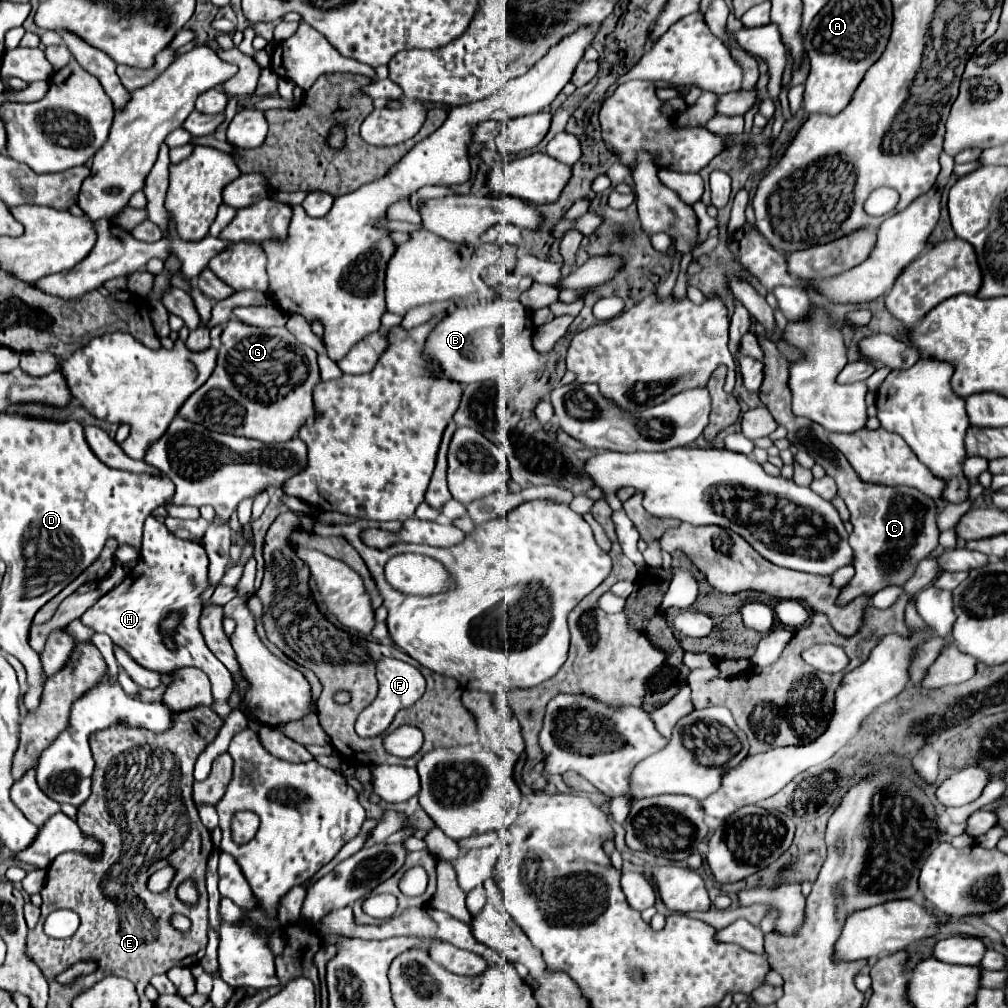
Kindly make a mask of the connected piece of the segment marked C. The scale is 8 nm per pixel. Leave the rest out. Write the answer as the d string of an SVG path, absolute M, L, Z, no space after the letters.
M761 333L759 337L761 349L763 349L763 363L765 363L765 379L759 387L759 397L763 405L773 413L775 421L787 429L787 439L795 445L795 449L805 449L815 463L819 463L829 477L837 483L837 495L847 503L851 511L851 523L853 533L849 537L851 547L855 549L855 575L853 579L841 589L837 597L837 605L843 607L845 603L851 603L853 599L861 595L873 597L881 587L897 585L903 587L915 573L919 561L927 559L931 551L939 545L939 529L935 525L937 517L937 503L935 499L923 495L921 491L913 487L881 487L873 483L863 483L849 461L837 451L829 439L827 431L823 427L817 427L817 423L797 417L791 411L791 391L787 385L789 379L789 363L777 349L777 345Z

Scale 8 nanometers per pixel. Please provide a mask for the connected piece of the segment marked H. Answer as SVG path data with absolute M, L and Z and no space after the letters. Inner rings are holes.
M149 517L145 521L145 531L143 531L141 563L137 563L127 573L125 581L117 589L103 595L81 617L81 621L99 633L107 633L113 639L113 643L123 647L139 665L143 665L151 671L157 671L161 675L173 673L187 665L203 669L213 685L213 697L215 697L213 711L219 717L227 719L227 715L231 713L231 707L227 705L229 693L233 689L231 673L207 649L203 635L199 631L199 617L203 611L201 593L209 587L209 579L207 579L209 569L207 567L209 567L209 559L207 559L201 543L177 539L167 531L167 527L163 523L159 523L155 517ZM169 611L183 613L183 621L173 633L177 651L169 651L163 645L161 635L157 633L161 617Z

